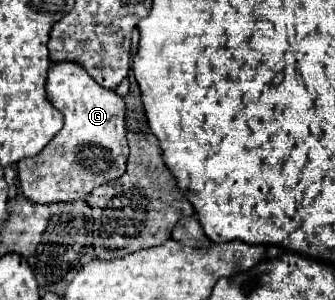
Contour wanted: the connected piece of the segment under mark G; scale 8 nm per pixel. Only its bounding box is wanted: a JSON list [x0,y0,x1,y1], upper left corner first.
[17,62,127,204]

